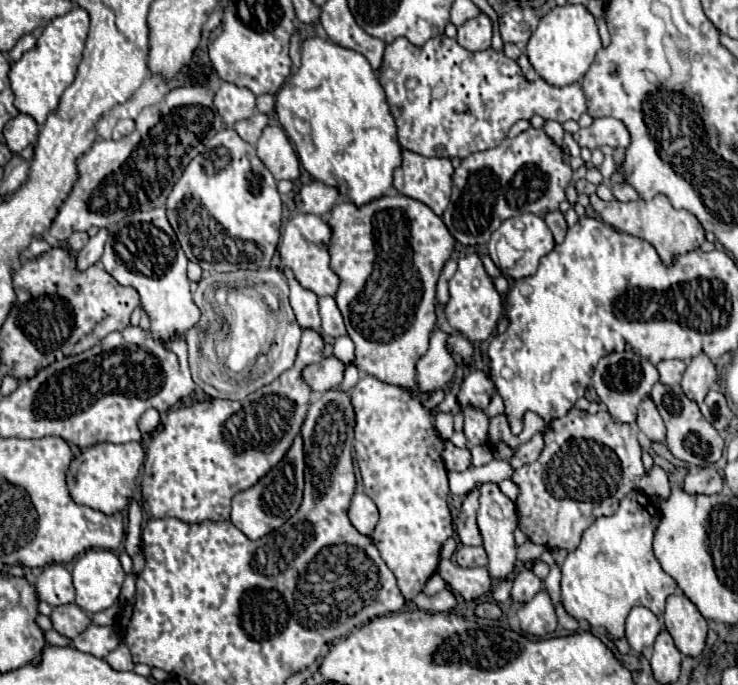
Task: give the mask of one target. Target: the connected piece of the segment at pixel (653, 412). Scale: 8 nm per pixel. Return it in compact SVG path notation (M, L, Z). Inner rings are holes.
M647 398L639 406L637 426L651 442L665 442L665 424L663 424L663 420L661 420L661 416L659 416L651 398Z

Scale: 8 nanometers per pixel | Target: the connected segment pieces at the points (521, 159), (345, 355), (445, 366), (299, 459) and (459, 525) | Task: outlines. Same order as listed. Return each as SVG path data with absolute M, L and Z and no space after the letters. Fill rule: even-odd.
M529 128L517 138L505 138L497 148L471 154L461 162L453 174L453 196L443 212L443 222L459 244L487 244L497 226L511 216L531 212L543 218L547 212L557 210L565 200L571 174L563 150L543 128Z
M349 336L337 338L335 344L333 344L333 354L335 354L339 360L343 360L345 364L353 362L353 342L351 342L351 338L349 338Z
M435 330L431 334L427 354L417 362L417 388L421 392L435 392L447 386L455 374L455 360L447 348L447 334Z
M297 438L293 442L291 450L287 452L287 456L283 458L283 462L277 464L277 468L273 468L265 478L261 478L253 488L243 490L243 492L239 492L233 498L231 522L249 540L257 540L257 538L269 534L271 530L281 528L301 506L301 498L303 498L303 470L305 470L303 444L301 444L301 438Z
M471 490L465 496L463 506L459 510L459 516L455 520L459 540L465 546L479 546L481 544L481 534L479 534L479 528L477 528L477 522L475 522L475 514L477 514L479 508L478 499L479 490Z

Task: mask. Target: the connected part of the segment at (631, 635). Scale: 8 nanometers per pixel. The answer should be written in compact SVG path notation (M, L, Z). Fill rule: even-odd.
M645 606L633 608L627 616L625 638L635 652L643 652L643 648L653 646L653 638L663 630L659 618Z

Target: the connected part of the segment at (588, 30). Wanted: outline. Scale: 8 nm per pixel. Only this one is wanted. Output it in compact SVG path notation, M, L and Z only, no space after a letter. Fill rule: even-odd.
M557 6L545 14L527 42L527 56L535 72L549 82L551 86L569 86L579 82L589 66L595 60L595 54L601 50L601 38L597 32L595 18L587 12L585 6Z

